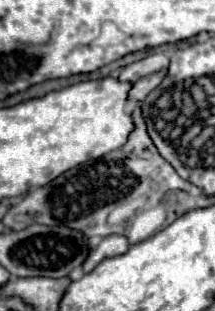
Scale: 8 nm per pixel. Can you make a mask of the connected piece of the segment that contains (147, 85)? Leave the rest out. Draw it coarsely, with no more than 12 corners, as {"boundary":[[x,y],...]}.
{"boundary":[[167,69],[133,83],[131,101],[143,101],[161,85]]}

